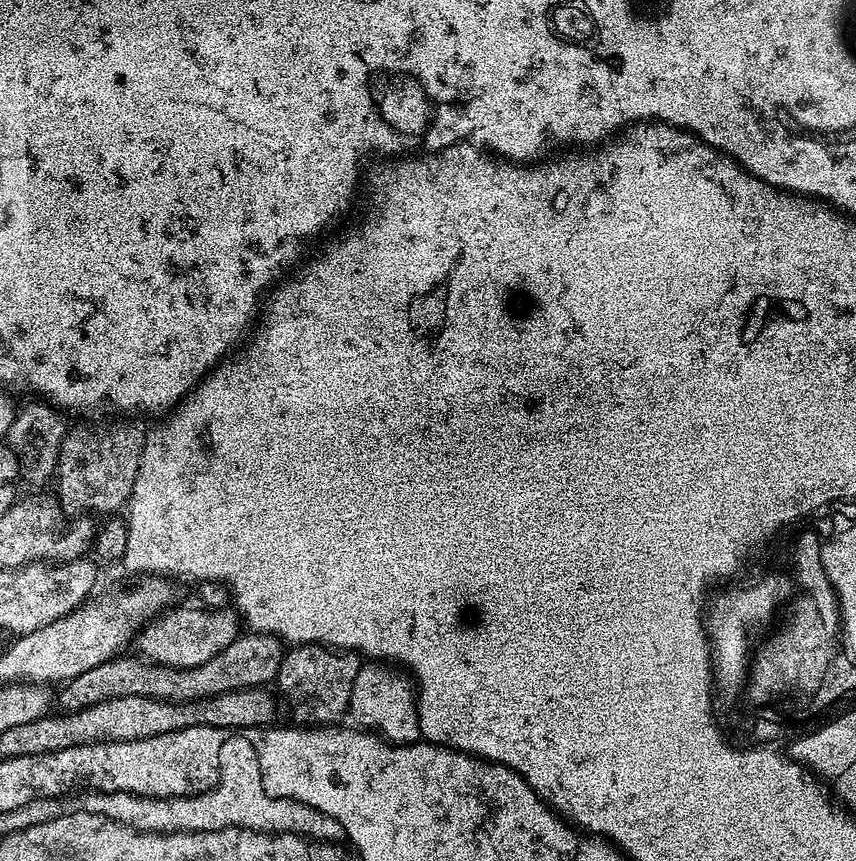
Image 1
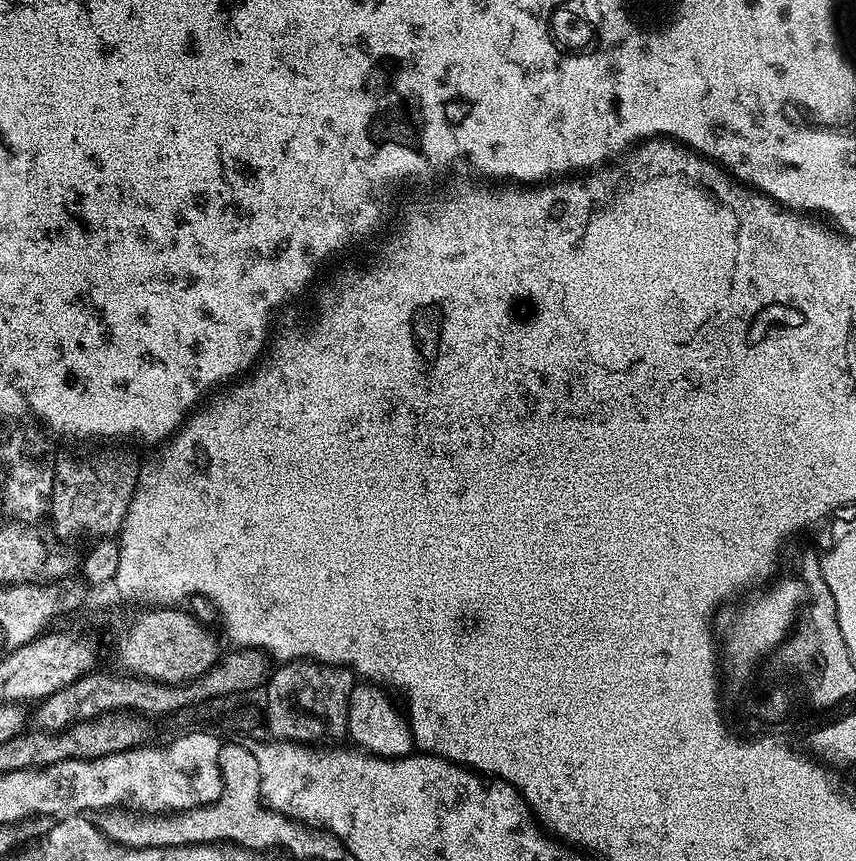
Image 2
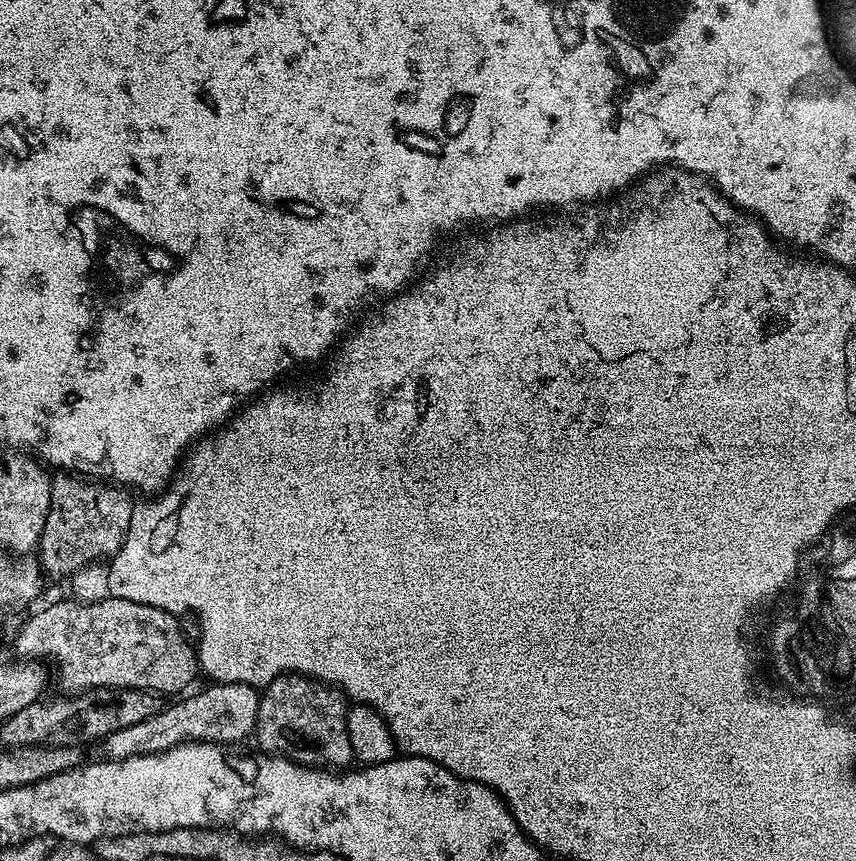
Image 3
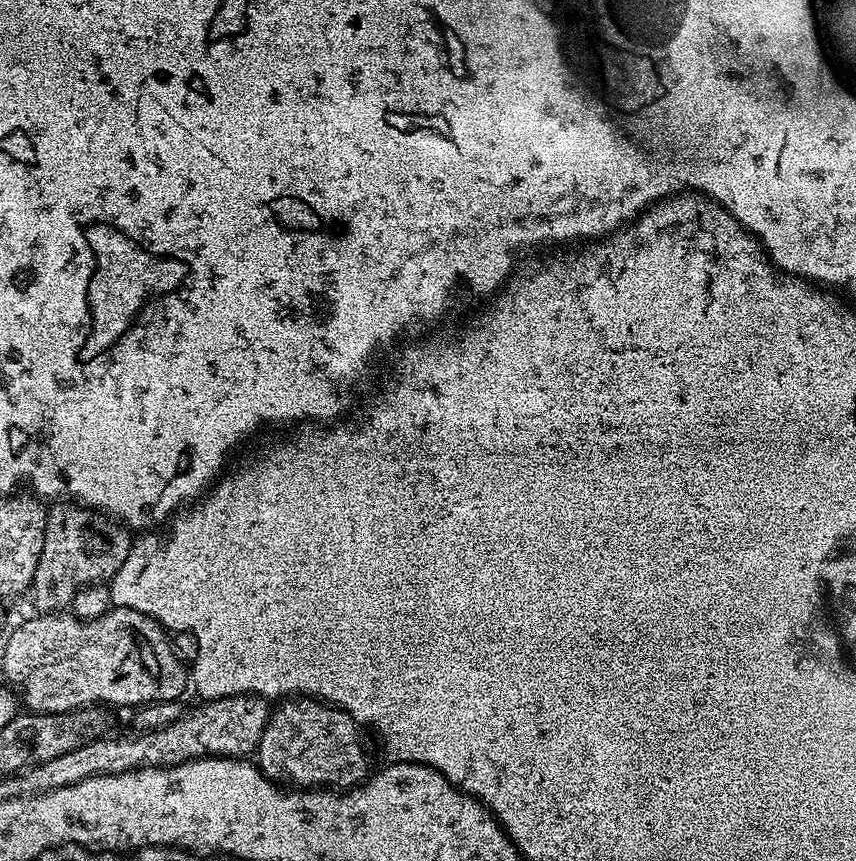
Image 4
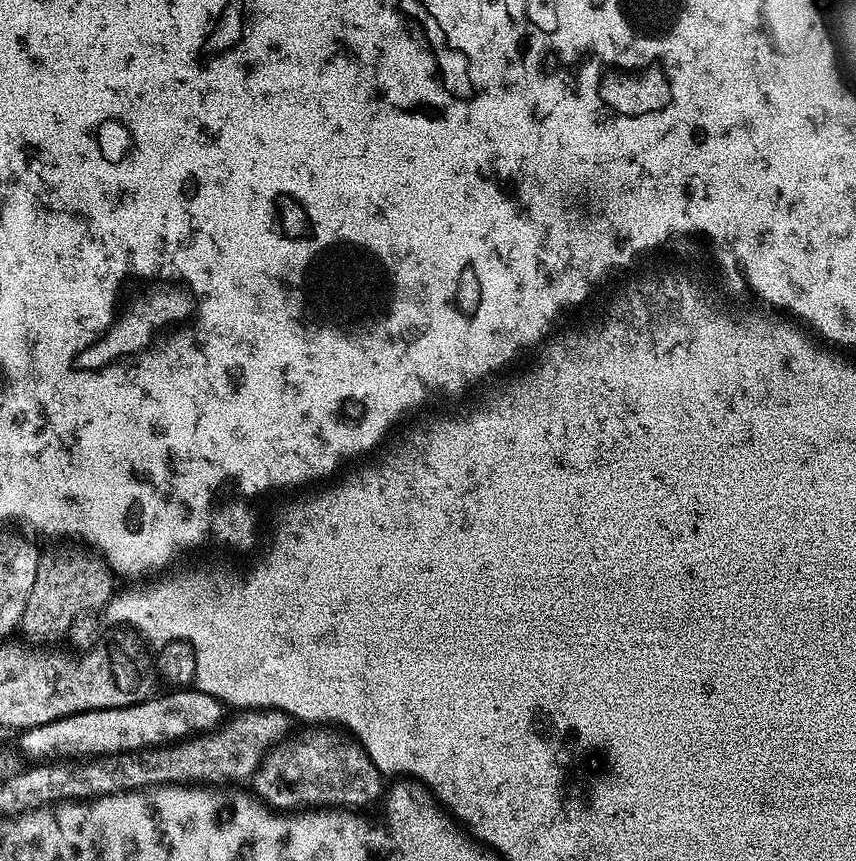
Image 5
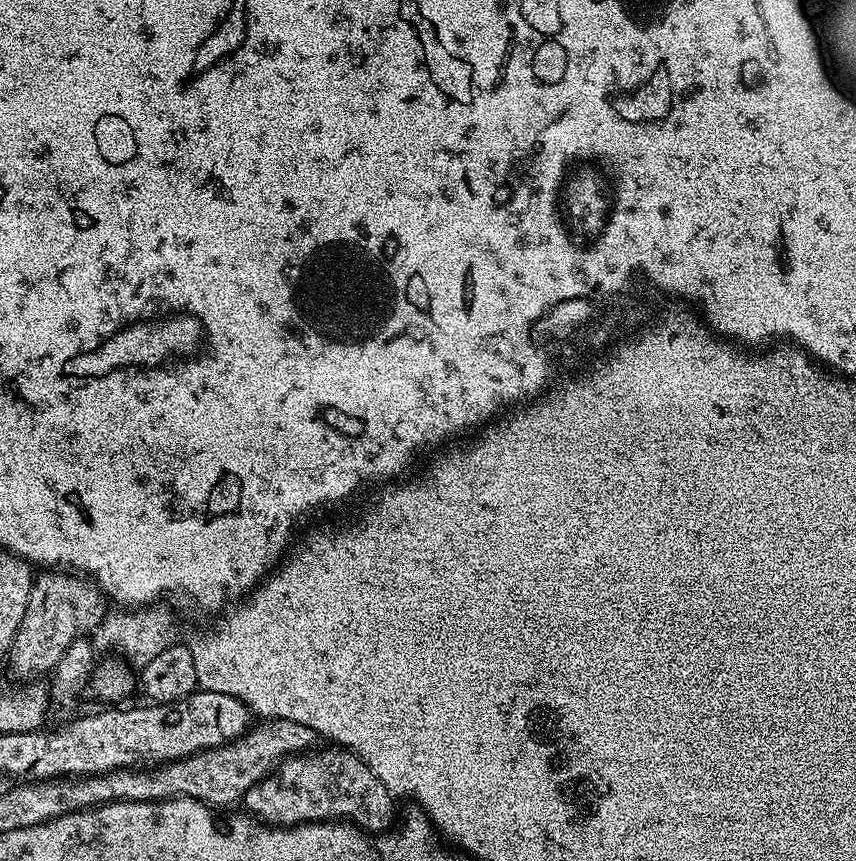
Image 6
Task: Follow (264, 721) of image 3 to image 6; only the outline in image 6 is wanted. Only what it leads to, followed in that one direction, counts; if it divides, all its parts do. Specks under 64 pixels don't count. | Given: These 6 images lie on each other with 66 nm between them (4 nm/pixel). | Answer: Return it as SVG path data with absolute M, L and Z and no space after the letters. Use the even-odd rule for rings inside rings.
M335 750L329 756L316 756L313 760L304 760L308 758L301 758L299 755L293 754L286 760L281 760L274 774L260 781L255 788L250 789L242 798L242 804L245 804L247 811L251 813L255 819L259 820L261 824L269 826L279 826L282 828L291 828L298 824L318 824L321 822L347 822L360 829L361 832L369 834L383 834L393 827L392 824L392 803L394 797L391 792L386 790L386 786L382 786L382 782L374 774L374 770L370 770L370 766L366 766L366 762L362 762L356 755L347 750Z

